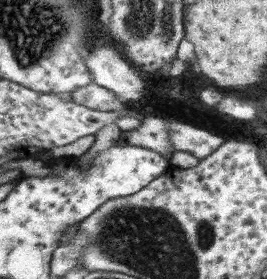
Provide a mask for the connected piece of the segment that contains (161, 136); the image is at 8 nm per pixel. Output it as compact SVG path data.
M147 116L138 131L122 132L116 144L120 147L127 145L147 147L167 160L173 151L177 150L171 140L171 134L168 133L168 121L155 116Z

